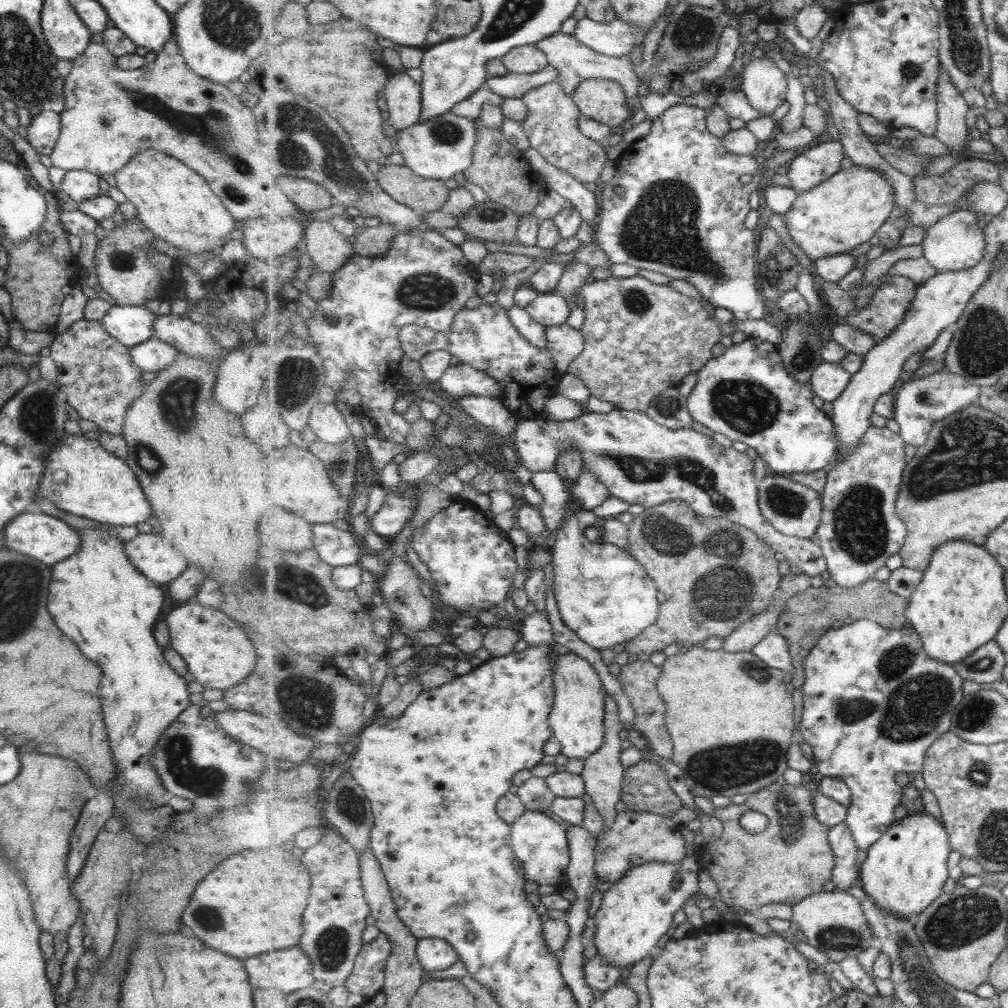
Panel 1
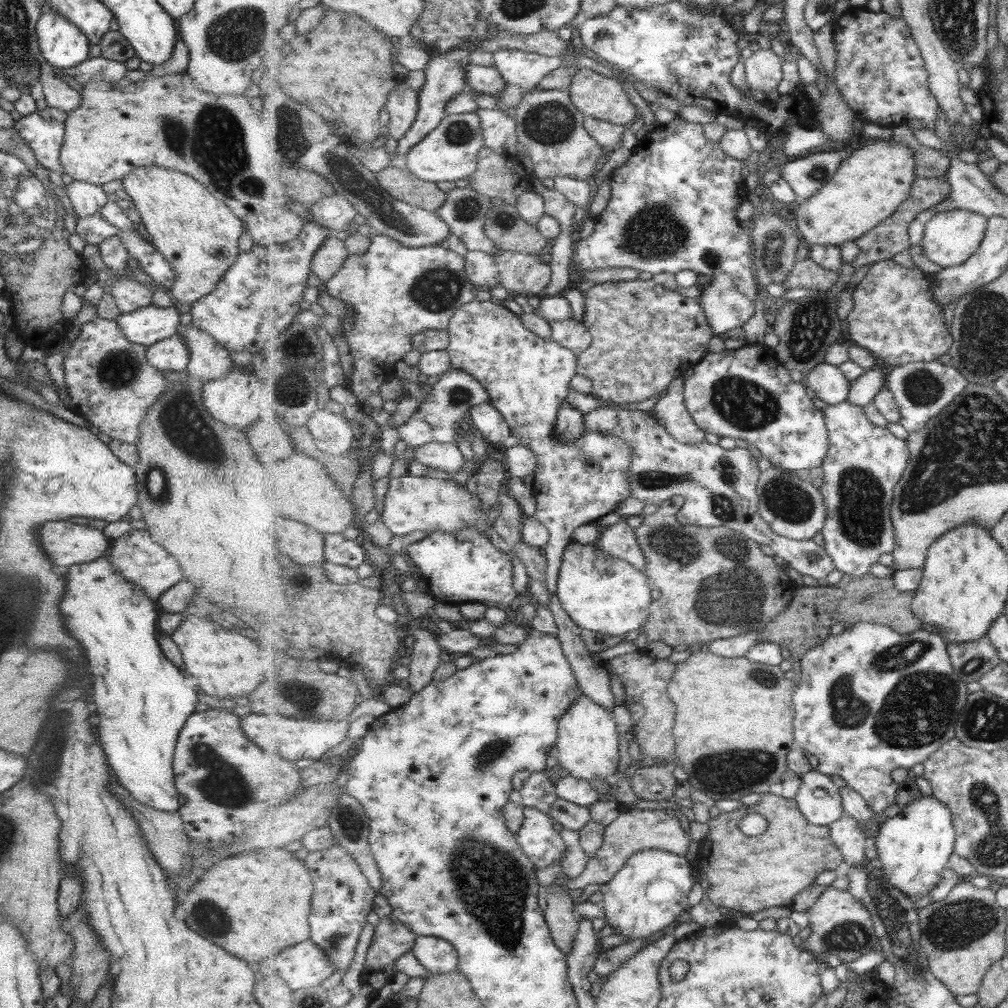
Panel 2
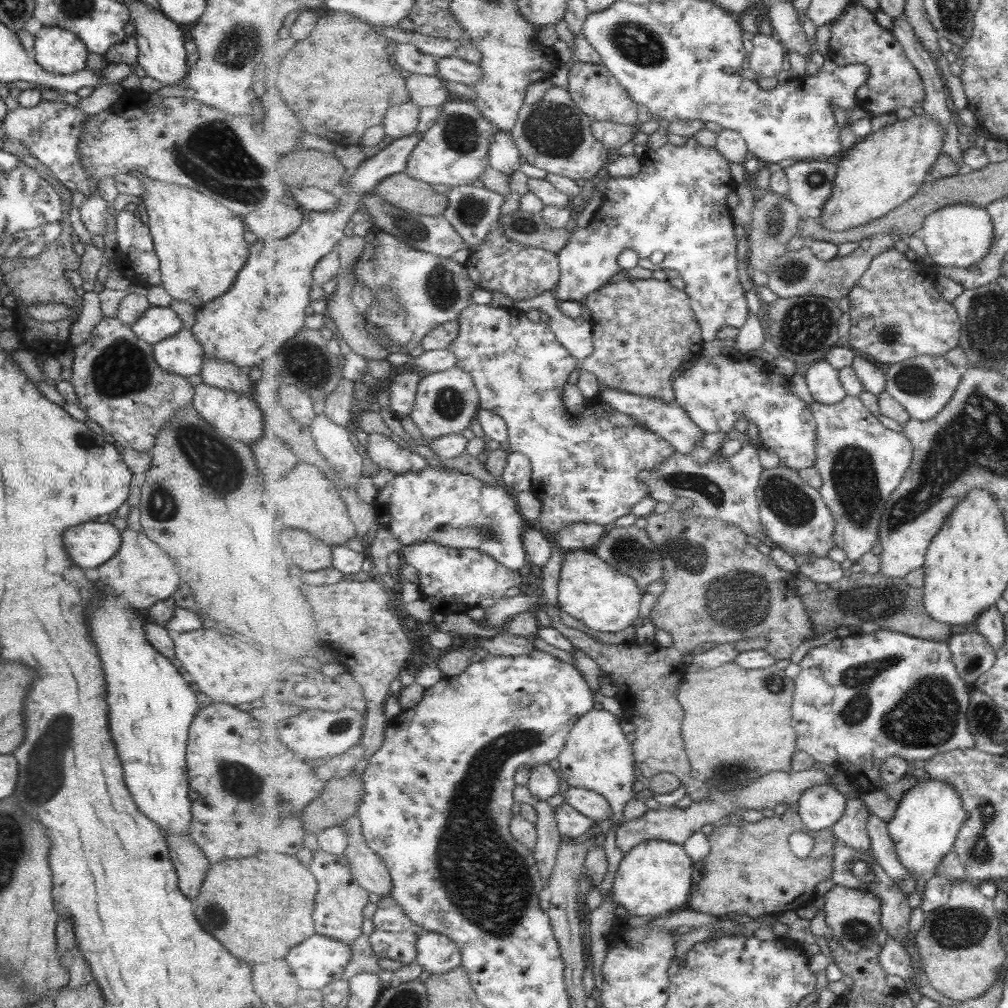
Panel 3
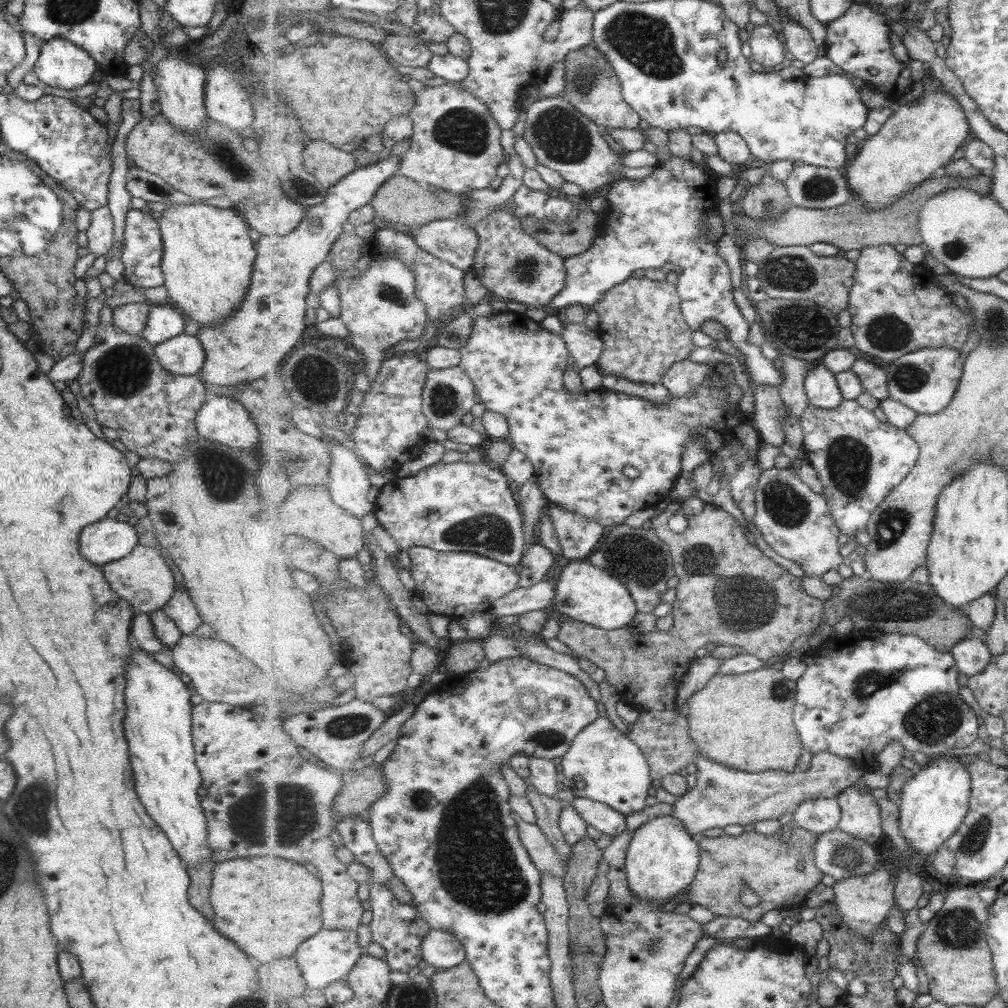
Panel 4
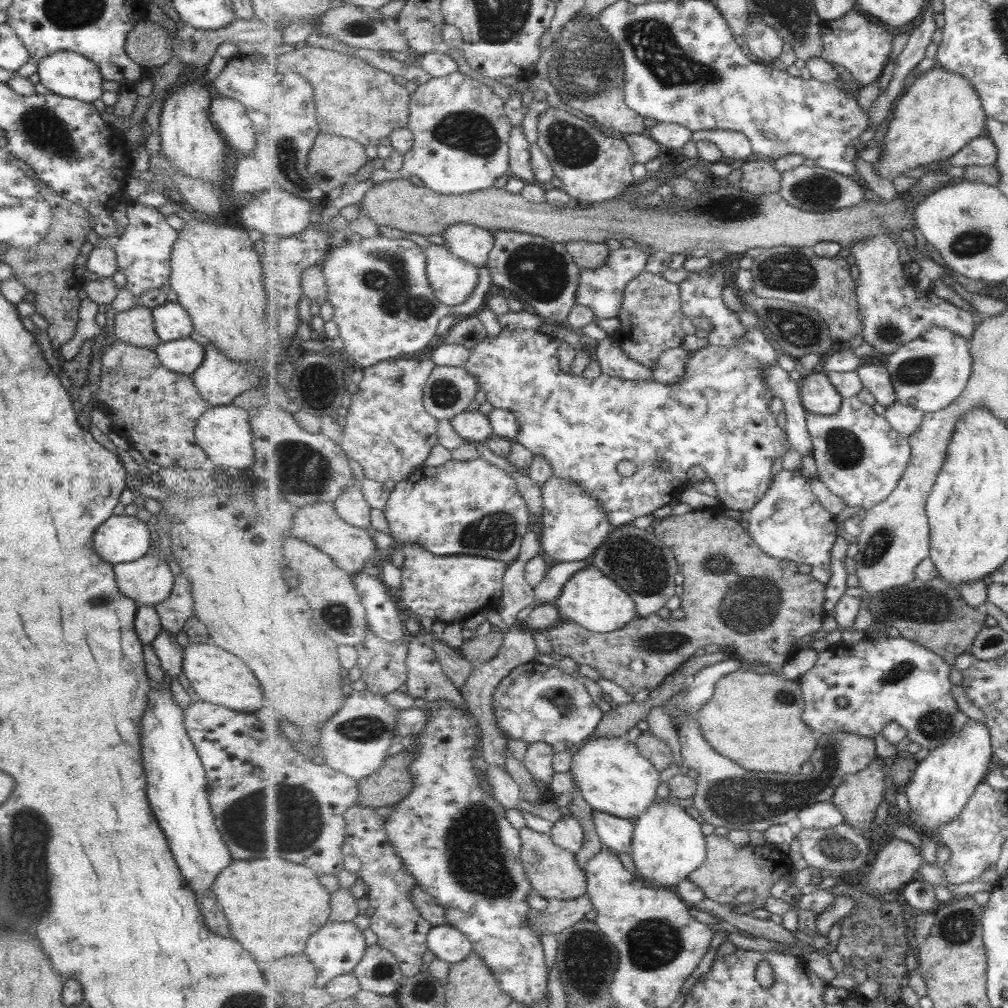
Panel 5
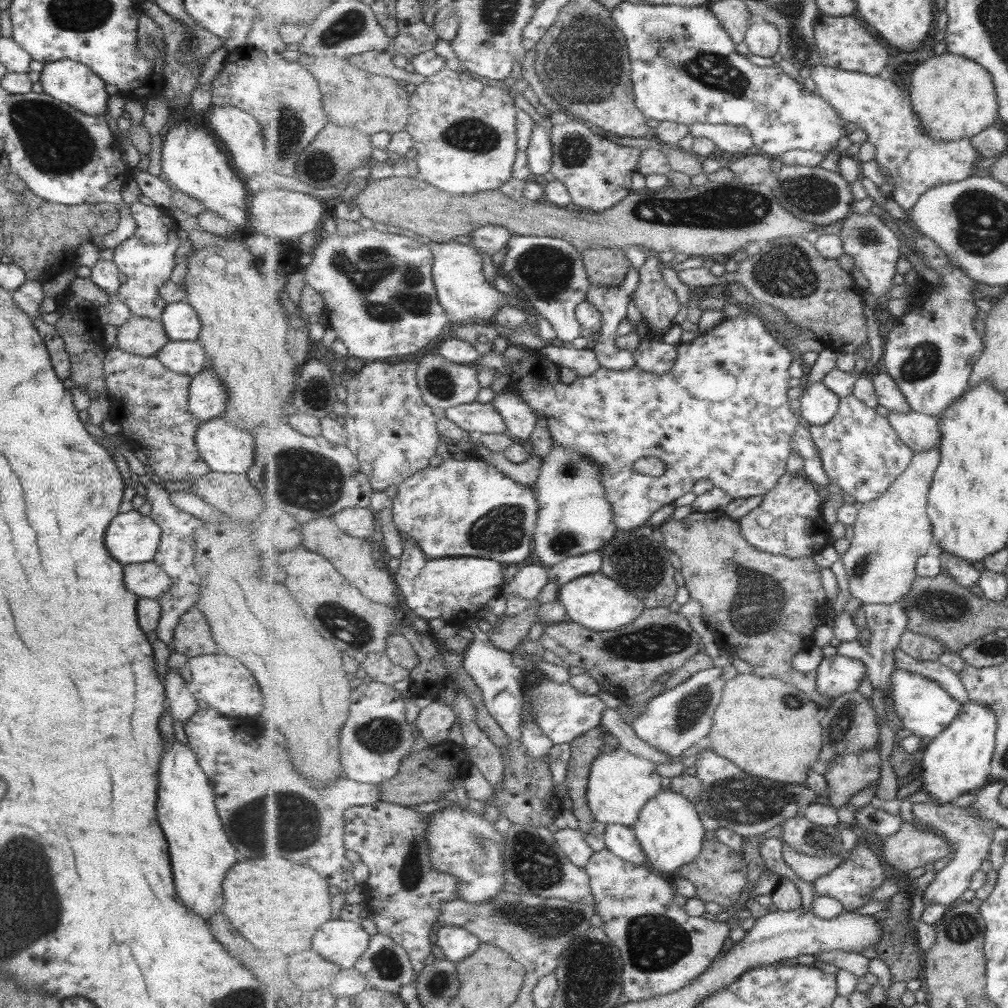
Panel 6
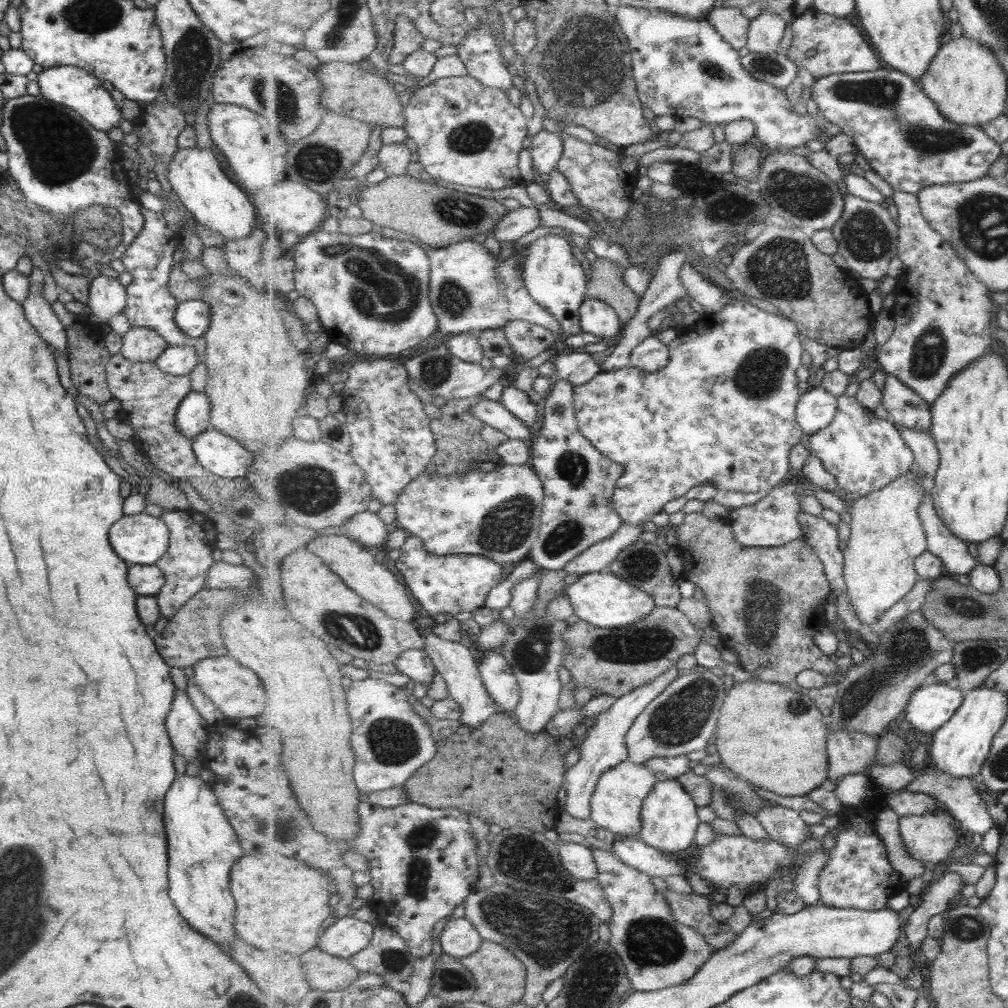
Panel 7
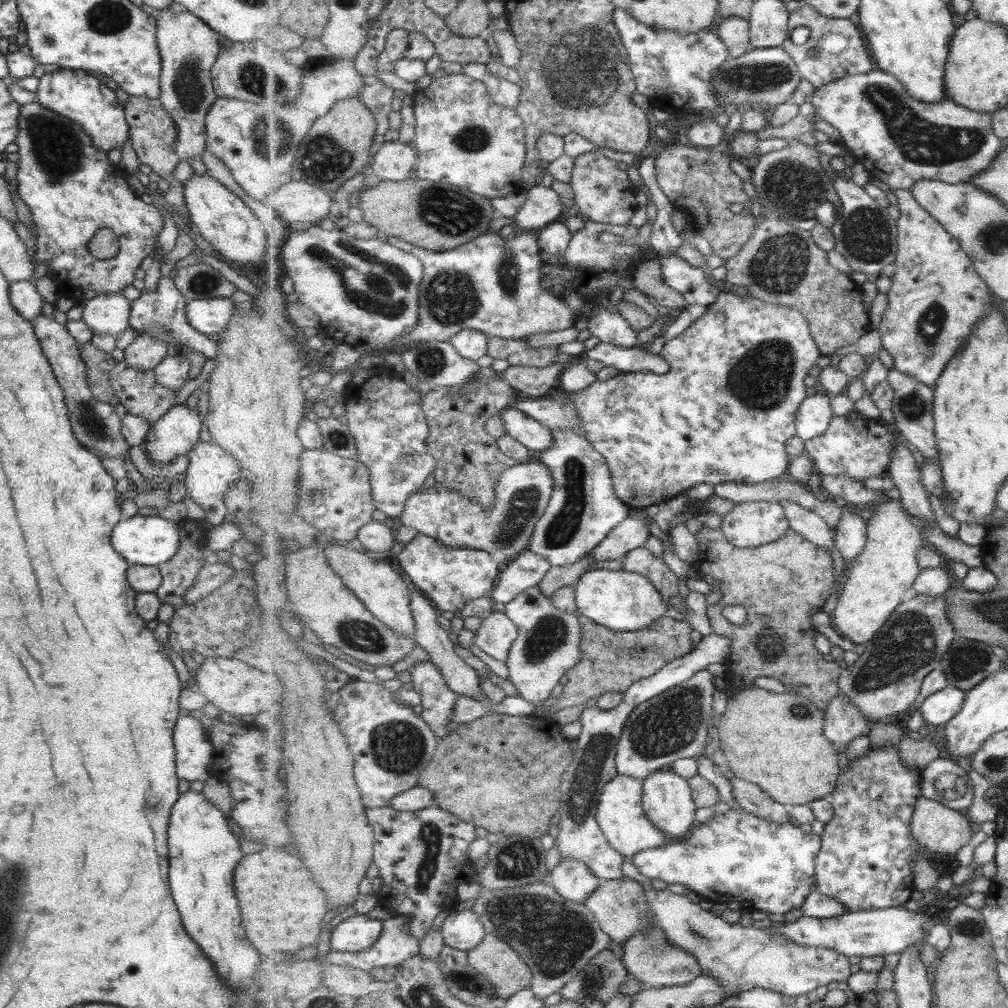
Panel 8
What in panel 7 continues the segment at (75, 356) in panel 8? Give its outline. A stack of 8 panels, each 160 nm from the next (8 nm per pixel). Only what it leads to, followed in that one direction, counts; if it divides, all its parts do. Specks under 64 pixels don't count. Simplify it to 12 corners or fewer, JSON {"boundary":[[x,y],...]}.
{"boundary":[[32,268],[20,302],[27,322],[66,356],[64,326],[41,295],[43,272]]}

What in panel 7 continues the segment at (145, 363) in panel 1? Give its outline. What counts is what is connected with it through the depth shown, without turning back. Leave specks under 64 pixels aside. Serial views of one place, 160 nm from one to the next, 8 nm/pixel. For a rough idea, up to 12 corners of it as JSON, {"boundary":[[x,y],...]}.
{"boundary":[[167,345],[154,363],[185,376],[197,364],[193,346]]}

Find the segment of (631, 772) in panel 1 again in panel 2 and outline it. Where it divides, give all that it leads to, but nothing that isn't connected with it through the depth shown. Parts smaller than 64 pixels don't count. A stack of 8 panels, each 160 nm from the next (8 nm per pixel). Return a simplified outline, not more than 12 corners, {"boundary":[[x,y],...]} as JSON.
{"boundary":[[665,764],[640,766],[631,786],[641,800],[673,800],[679,782]]}

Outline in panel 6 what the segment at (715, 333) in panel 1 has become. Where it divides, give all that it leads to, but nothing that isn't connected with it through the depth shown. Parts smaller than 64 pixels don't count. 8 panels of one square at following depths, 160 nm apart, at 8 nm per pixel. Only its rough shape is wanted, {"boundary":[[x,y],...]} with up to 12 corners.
{"boundary":[[649,252],[632,302],[650,323],[649,338],[681,318],[665,270]]}

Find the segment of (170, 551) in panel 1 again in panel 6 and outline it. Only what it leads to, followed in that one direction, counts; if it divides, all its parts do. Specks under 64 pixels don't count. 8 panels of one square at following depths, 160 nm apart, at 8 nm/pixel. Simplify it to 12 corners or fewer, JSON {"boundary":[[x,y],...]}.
{"boundary":[[152,560],[122,565],[125,589],[157,599],[171,579]]}

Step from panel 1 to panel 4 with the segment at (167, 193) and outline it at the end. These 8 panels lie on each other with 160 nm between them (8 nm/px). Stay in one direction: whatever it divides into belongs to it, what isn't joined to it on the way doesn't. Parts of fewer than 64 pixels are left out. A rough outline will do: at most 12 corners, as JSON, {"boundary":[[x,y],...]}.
{"boundary":[[171,203],[158,221],[173,306],[216,325],[244,297],[240,212]]}

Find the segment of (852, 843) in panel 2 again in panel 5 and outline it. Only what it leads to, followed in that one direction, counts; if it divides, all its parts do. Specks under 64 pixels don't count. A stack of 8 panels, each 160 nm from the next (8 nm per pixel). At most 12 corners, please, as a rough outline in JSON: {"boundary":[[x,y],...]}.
{"boundary":[[876,761],[846,774],[832,798],[864,835],[883,802],[887,780]]}

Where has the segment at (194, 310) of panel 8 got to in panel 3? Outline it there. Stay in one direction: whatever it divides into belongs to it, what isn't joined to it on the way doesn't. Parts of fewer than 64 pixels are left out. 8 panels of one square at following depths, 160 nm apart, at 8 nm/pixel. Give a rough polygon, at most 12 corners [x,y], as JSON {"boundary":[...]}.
{"boundary":[[150,305],[129,327],[153,345],[182,324],[170,307]]}

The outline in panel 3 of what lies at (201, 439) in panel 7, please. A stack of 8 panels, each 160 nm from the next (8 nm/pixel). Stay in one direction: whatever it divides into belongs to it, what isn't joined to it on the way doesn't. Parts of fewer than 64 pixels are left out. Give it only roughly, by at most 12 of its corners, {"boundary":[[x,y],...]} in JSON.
{"boundary":[[193,386],[195,412],[219,434],[251,443],[262,412],[248,394]]}

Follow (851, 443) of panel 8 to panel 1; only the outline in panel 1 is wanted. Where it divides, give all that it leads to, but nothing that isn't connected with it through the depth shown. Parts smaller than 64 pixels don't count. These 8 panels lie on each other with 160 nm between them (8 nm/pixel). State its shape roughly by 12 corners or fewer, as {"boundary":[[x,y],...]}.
{"boundary":[[900,433],[840,442],[816,535],[841,588],[900,554]]}

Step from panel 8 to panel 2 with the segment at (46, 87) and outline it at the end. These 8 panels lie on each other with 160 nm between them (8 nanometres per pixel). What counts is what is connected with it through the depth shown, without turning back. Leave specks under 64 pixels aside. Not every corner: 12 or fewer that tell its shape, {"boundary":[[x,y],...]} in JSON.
{"boundary":[[41,14],[41,56],[53,69],[89,58],[89,43],[69,20]]}

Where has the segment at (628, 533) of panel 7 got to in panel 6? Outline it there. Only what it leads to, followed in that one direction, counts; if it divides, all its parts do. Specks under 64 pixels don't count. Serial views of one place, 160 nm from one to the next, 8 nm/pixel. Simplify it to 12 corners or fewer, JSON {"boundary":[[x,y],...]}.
{"boundary":[[603,549],[567,557],[548,568],[550,582],[571,580],[600,572]]}

